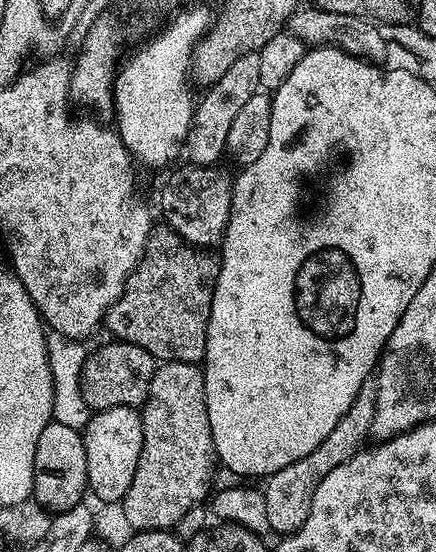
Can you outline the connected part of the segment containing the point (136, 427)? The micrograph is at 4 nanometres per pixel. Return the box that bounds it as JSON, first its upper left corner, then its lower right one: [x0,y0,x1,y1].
[83,406,143,505]

